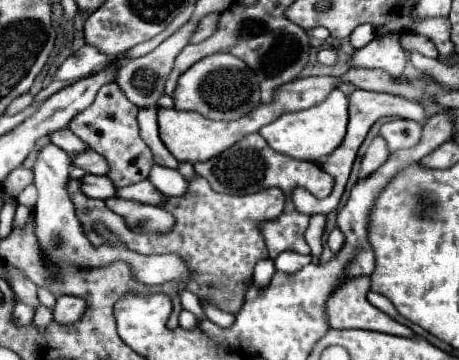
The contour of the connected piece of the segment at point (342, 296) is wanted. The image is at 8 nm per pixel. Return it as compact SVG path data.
M359 276L357 280L347 280L327 302L327 318L331 328L363 328L385 334L411 336L411 328L395 322L387 314L371 306L367 293L371 288L369 276Z

